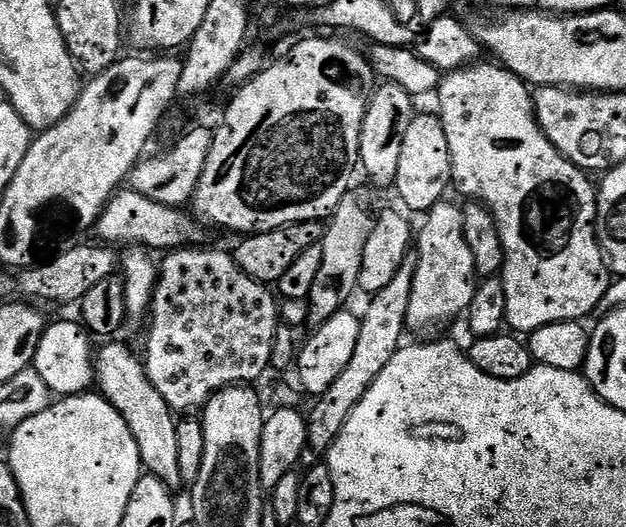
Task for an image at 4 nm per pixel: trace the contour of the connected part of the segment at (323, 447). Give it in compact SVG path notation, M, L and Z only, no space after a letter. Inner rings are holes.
M410 253L399 265L399 273L388 282L387 286L379 289L369 300L365 307L365 315L360 316L359 341L355 344L355 353L347 364L347 369L339 373L338 379L331 384L327 393L316 396L314 405L307 411L307 437L309 438L308 450L324 456L333 438L347 425L347 417L363 401L363 393L371 389L375 377L383 373L387 361L395 357L395 353L402 347L404 335L407 335L405 322L407 321L407 305L411 301L411 285L415 281L415 269L417 268L416 254Z

